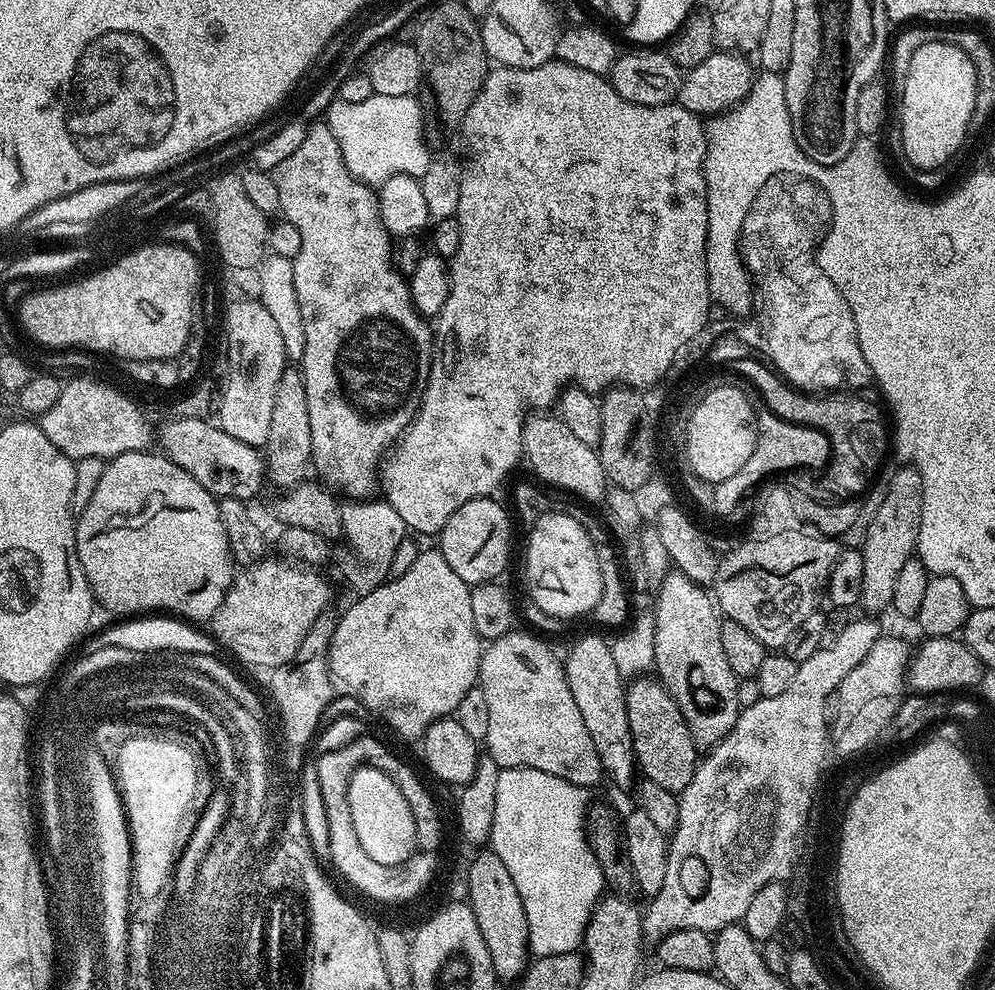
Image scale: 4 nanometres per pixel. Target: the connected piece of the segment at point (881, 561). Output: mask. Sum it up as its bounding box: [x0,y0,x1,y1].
[860,466,922,614]

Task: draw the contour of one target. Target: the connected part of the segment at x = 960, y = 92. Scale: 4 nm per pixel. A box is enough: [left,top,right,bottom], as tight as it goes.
[900,42,976,172]

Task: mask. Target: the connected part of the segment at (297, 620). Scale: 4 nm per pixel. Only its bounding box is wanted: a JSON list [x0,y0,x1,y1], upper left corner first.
[211,558,329,670]

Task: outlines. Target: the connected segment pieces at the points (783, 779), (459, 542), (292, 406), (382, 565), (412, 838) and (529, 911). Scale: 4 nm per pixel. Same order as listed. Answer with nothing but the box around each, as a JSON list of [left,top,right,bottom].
[[640,684,830,946],[438,496,512,586],[262,367,313,489],[330,498,408,597],[350,766,417,866],[491,768,606,957]]

